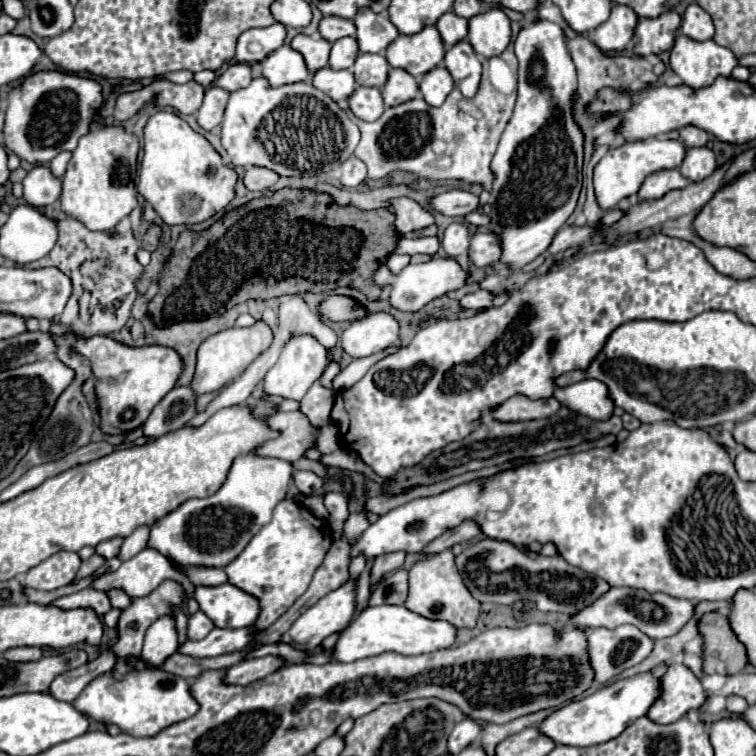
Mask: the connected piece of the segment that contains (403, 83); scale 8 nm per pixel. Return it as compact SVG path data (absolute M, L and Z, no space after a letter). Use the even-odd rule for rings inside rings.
M390 69L388 81L382 89L382 97L386 107L394 107L400 103L406 103L418 95L418 81L410 75L404 73L402 69Z

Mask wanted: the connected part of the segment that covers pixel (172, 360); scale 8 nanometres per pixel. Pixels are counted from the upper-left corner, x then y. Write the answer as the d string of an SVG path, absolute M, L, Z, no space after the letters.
M96 335L78 339L76 351L92 363L92 373L98 379L96 395L100 403L100 427L108 435L120 435L142 427L162 397L176 387L184 369L182 357L174 349L160 345L128 347L112 337Z

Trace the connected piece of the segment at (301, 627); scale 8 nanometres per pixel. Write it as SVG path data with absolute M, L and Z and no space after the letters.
M356 557L356 561L350 561L350 567L348 567L348 581L344 585L340 585L338 589L330 591L328 595L324 595L318 603L314 603L308 611L304 611L294 623L292 627L282 635L280 641L284 643L290 643L294 645L296 649L302 649L302 651L308 651L312 649L312 645L320 645L328 635L336 633L336 631L342 631L350 619L352 619L352 613L354 613L354 605L356 605L356 583L358 583L358 577L360 573L366 569L366 561L364 557Z

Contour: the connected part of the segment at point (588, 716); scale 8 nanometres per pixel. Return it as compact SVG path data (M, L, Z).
M638 673L628 679L618 679L602 689L598 689L594 695L588 695L580 701L572 701L560 711L552 713L546 721L538 725L542 733L552 737L558 745L572 745L572 747L590 747L598 743L606 743L614 737L618 737L632 721L648 715L648 709L652 703L660 697L660 679L652 673Z

